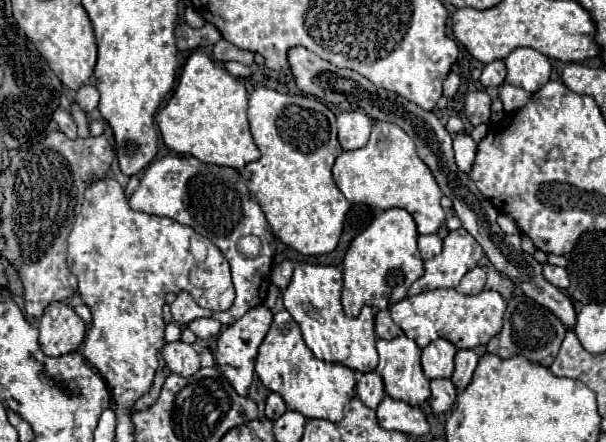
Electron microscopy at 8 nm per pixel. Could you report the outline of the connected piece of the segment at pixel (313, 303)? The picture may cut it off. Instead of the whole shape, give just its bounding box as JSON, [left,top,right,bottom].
[281,264,377,372]

